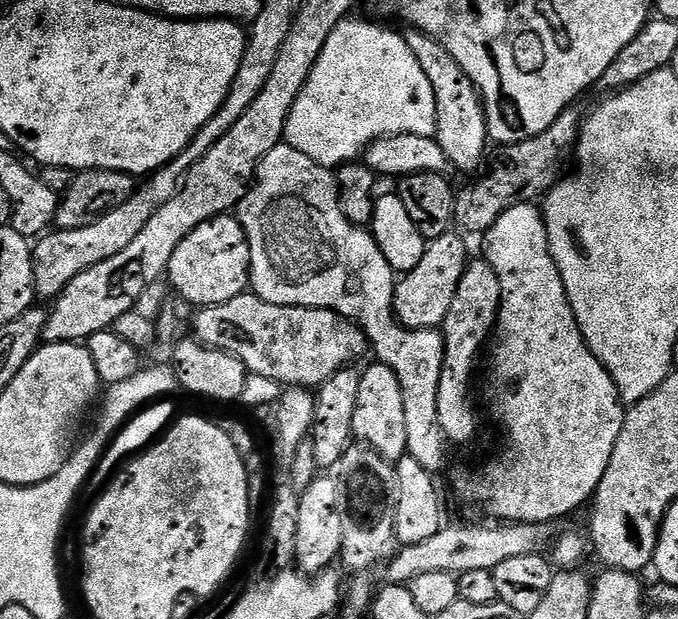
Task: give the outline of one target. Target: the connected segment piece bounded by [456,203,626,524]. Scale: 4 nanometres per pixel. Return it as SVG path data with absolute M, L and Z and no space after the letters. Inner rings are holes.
M535 203L514 206L510 210L506 210L502 214L502 218L498 218L498 222L494 222L494 226L490 226L488 231L483 233L482 240L484 240L483 259L487 260L488 265L494 270L494 274L498 274L502 286L500 313L496 319L494 343L491 345L491 348L493 347L492 361L488 364L488 396L493 400L493 414L500 419L500 424L504 427L505 434L508 435L508 445L505 446L504 453L497 460L482 465L477 472L462 473L456 480L456 492L468 504L484 504L485 510L496 519L493 521L514 524L552 524L557 522L556 520L562 519L563 516L578 511L583 504L585 507L596 495L596 487L602 482L602 474L606 474L606 470L610 466L610 454L614 454L618 434L622 434L626 405L620 399L610 374L584 340L582 330L574 318L574 310L570 306L566 286L562 282L562 274L550 254L550 242L543 211Z

